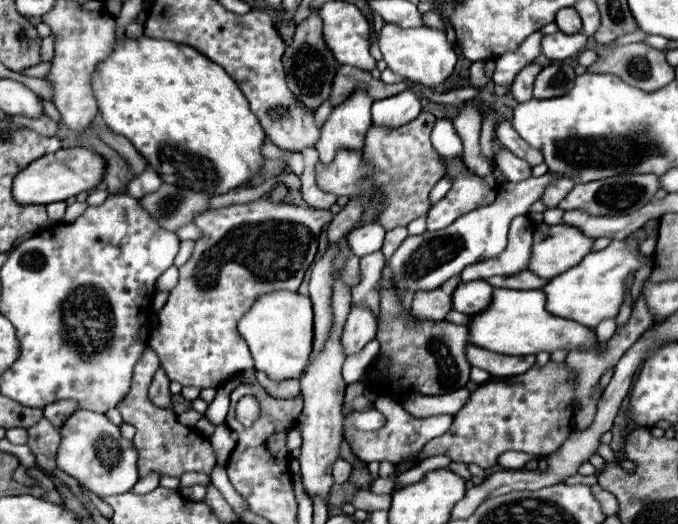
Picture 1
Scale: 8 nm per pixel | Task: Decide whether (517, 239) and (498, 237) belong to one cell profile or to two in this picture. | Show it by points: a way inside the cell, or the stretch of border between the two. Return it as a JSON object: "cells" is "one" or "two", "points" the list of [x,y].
{"cells":"two","points":[[460,275],[467,266],[495,258],[504,252],[508,245],[509,227],[512,220],[516,216],[529,215]]}

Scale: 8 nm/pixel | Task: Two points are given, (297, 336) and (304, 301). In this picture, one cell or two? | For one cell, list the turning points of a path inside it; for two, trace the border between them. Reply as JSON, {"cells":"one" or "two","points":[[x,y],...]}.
{"cells":"one","points":[[297,319]]}

